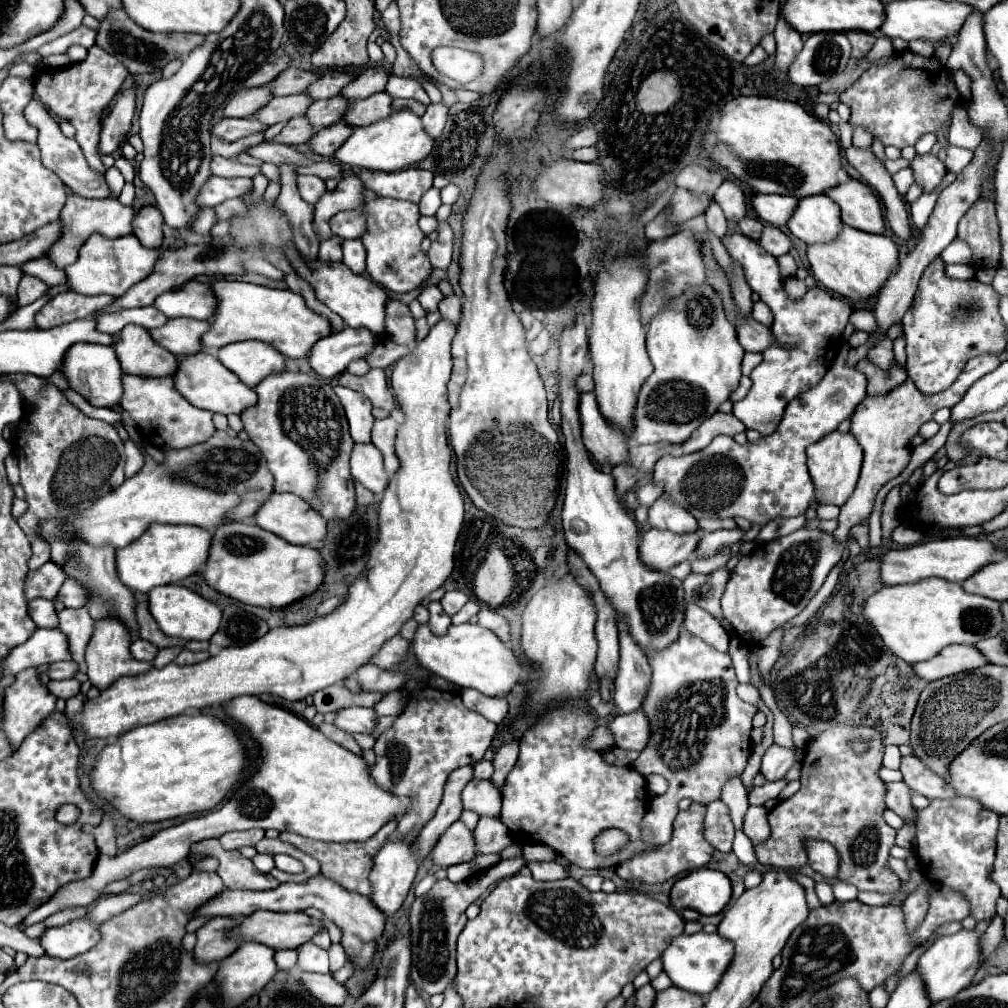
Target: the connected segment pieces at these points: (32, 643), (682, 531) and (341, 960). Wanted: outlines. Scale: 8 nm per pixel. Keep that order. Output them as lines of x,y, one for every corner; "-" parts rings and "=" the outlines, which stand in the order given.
37,629
25,641
25,645
19,645
19,647
15,647
9,653
9,657
7,657
7,671
11,675
17,675
19,671
23,671
27,667
41,667
41,665
49,665
53,661
71,661
69,639
65,635
61,635
61,629
=
659,497
657,503
649,509
649,525
661,531
673,531
677,535
689,535
699,531
697,521
683,507
673,507
673,503
669,503
669,499
665,497
=
331,945
331,949
329,949
329,959
331,959
331,973
339,971
339,969
345,965
345,961
347,961
345,949
343,949
341,945

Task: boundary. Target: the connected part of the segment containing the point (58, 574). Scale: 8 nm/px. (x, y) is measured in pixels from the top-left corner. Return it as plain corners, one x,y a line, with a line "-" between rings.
45,563
45,567
39,567
37,571
29,571
27,583
25,583
25,593
27,599
35,597
45,597
45,599
55,599
59,587
67,579
65,571
57,563

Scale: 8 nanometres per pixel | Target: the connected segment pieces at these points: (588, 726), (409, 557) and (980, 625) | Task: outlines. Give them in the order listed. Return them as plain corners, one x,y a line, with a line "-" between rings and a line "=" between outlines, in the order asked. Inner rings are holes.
561,709
541,717
539,723
531,727
519,743
519,759
503,787
503,807
499,815
499,819
507,825
507,829
511,831
511,837
519,845
531,845
531,843
549,845
569,863
575,863
577,867
583,867
583,869
617,867
625,859
633,857
635,853
655,849
641,841
641,827
639,827
643,815
649,809
645,777
641,777
633,767
607,765
597,751
583,749
583,739
593,727
595,727
595,721
591,713
585,709
-
605,829
621,829
623,833
627,833
629,843
625,845
625,849
609,857
597,855
593,843
595,843
595,837
=
441,319
439,323
435,323
429,331
429,335
417,343
415,347
411,347
411,351
401,357
397,363
395,363
395,369
391,373
391,387
397,395
397,401
399,401
399,409
403,411
405,415
405,421
399,425
397,429
397,439
395,439
395,453
397,453
397,459
399,459
399,469
391,475
389,479
389,485
383,493
383,499
381,499
381,507
379,507
379,539
377,543
373,545
373,551
371,551
371,557
369,557
369,563
361,575
361,579
357,579
357,583
353,583
353,587
349,587
349,595
347,595
347,603
339,607
339,611
333,611
331,615
325,615
325,617
317,617
313,623
307,623
305,627
277,627
277,629
271,629
267,635
263,635
261,639
253,641
253,643
247,643
243,647
227,647
227,649
221,649
217,655
209,657
207,661
201,661
201,663
193,663
193,665
177,665
177,663
169,663
161,669
155,669
151,667
147,673
143,675
135,675
135,677
119,677
113,685
109,685
107,689
101,691
101,695
97,699
87,699
83,709
75,715
69,715
67,711
63,713
65,715
65,723
71,731
81,731
85,735
85,739
107,739
107,737
119,737
123,735
125,731
137,727
137,725
149,725
149,723
157,723
161,719
167,719
167,717
175,717
175,715
181,715
185,713
185,709
205,709
205,707
211,707
211,705
221,705
229,699
235,699
239,695
263,695
263,693
269,693
269,695
279,695
287,701
301,701
305,699
307,695
313,695
315,691
319,689
325,689
329,685
335,685
339,681
343,681
345,677
349,677
351,673
355,673
361,665
365,665
365,659
369,659
369,655
373,655
373,651
379,651
381,643
385,643
385,639
391,639
393,635
399,633
401,625
413,617
413,609
421,603
421,599
425,599
431,591
439,589
443,585
443,581
451,575
453,571
453,553
455,553
455,543
457,543
457,537
459,537
459,531
461,531
461,525
463,525
463,515
465,515
465,509
463,509
463,497
459,493
459,487
455,485
453,477
451,477
451,471
449,471
449,463
451,463
451,449
447,445
447,419
449,419
449,401
447,401
447,383
449,383
449,377
451,377
451,341
453,341
453,335
455,335
455,327
451,321
447,319
=
929,577
921,583
883,587
877,595
867,599
863,615
869,625
877,629
883,643
909,663
927,661
953,643
975,645
999,635
1007,627
1001,613
1001,601
967,593
961,585
939,577

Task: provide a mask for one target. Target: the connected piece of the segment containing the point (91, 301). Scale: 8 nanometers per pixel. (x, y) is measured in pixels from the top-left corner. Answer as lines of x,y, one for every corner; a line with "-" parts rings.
75,291
59,293
35,315
35,327
51,329
51,327
59,327
59,325
65,325
77,319
91,317
93,311
99,311
111,301
113,301
111,295
89,297
89,295
81,295

